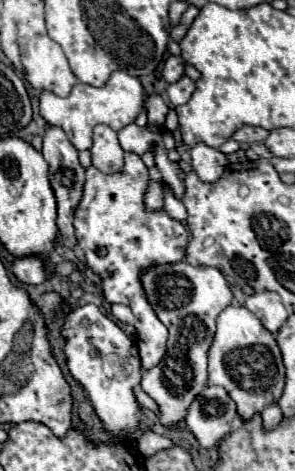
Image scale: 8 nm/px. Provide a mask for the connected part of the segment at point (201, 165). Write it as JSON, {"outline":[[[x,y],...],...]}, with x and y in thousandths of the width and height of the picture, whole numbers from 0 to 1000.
{"outline":[[[671,304],[644,316],[651,329],[651,359],[692,389],[732,389],[766,355],[766,329],[739,316],[719,316],[692,304]]]}

